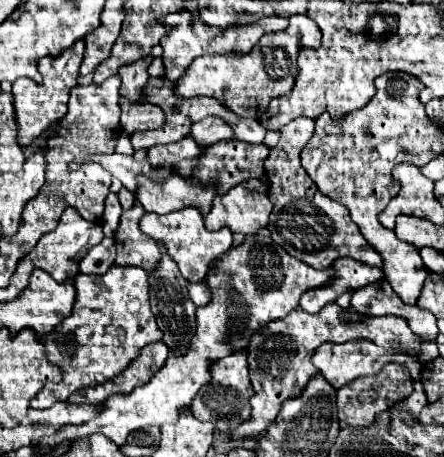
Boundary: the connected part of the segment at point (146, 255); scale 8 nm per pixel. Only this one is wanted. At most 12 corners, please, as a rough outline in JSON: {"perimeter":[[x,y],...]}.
{"perimeter":[[144,207],[122,213],[116,265],[156,271],[162,255],[142,235],[138,223]]}

